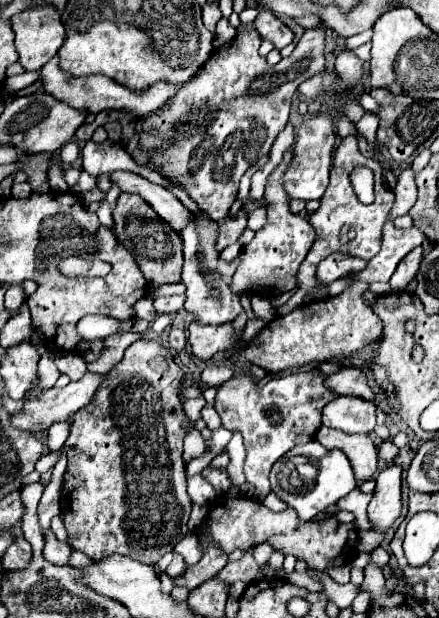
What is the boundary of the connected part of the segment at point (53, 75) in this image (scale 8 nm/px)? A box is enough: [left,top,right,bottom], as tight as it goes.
[40,56,180,118]

